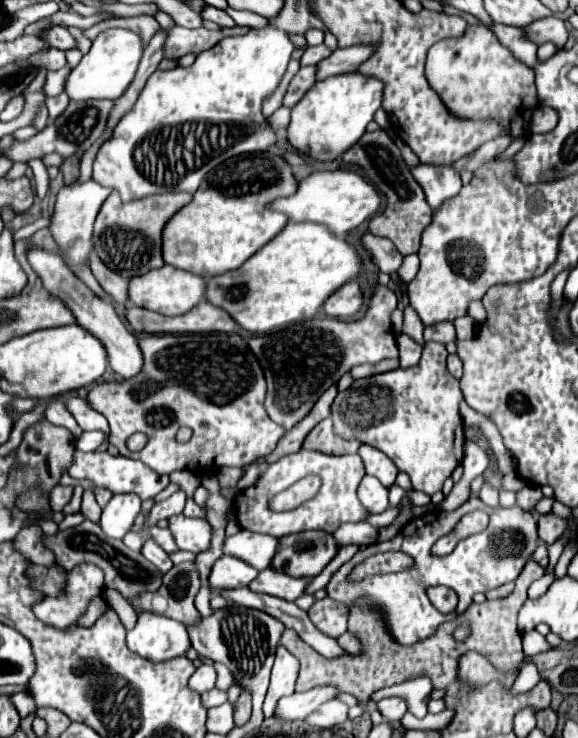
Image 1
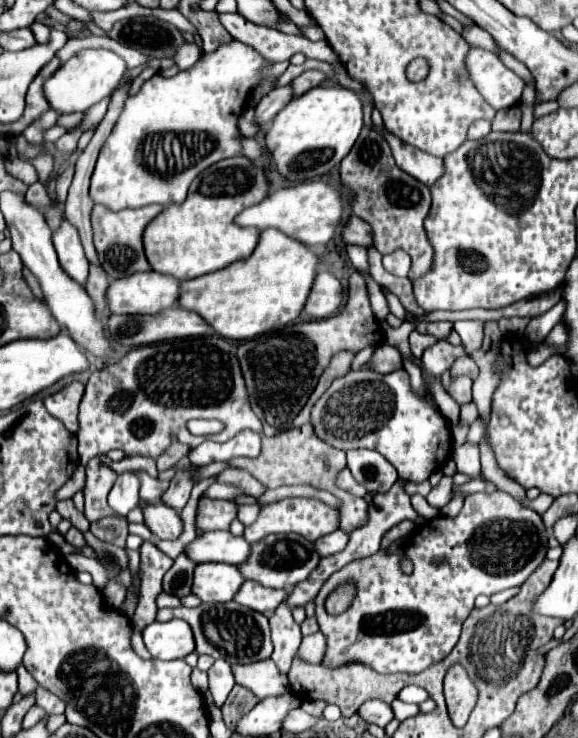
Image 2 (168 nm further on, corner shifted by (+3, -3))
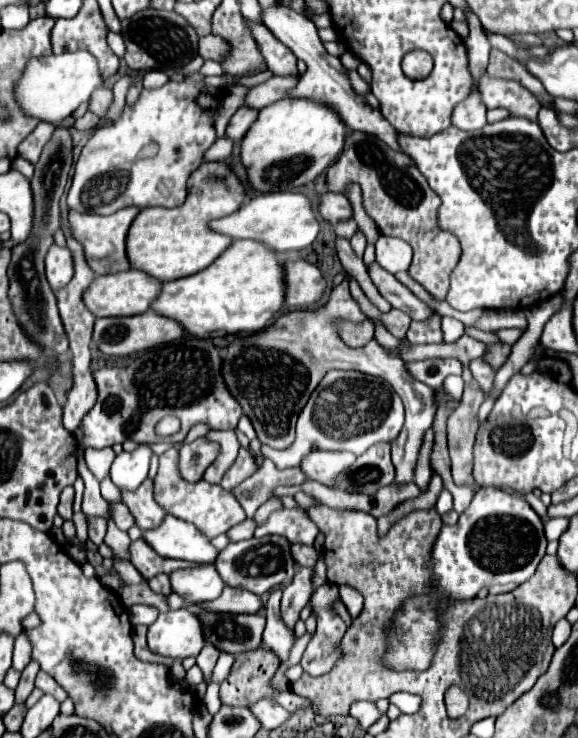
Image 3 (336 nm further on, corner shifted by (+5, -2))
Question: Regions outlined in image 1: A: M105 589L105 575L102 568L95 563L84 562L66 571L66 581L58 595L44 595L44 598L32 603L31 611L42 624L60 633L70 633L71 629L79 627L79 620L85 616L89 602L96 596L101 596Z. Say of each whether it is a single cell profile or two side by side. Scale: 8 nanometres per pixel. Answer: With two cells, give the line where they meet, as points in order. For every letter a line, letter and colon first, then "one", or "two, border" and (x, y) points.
A: one

